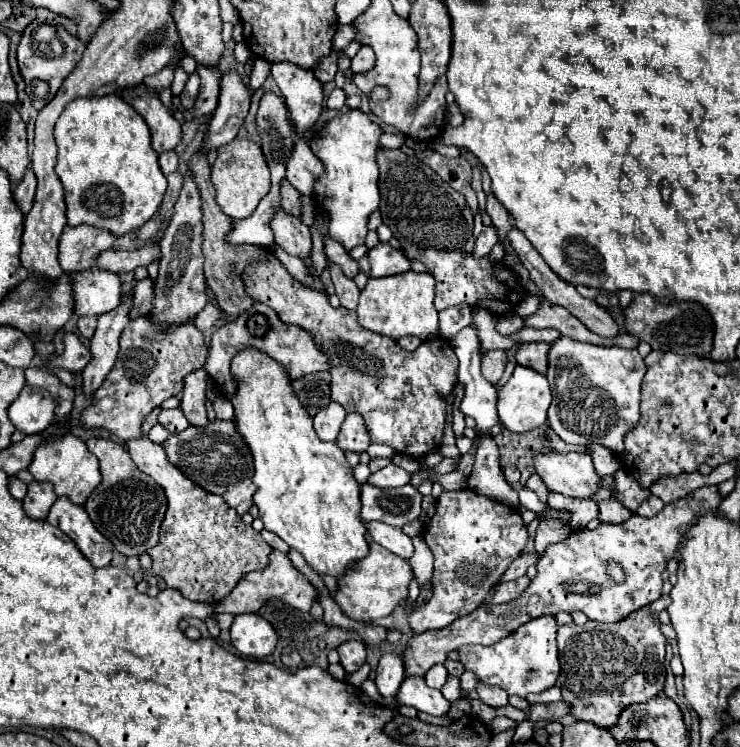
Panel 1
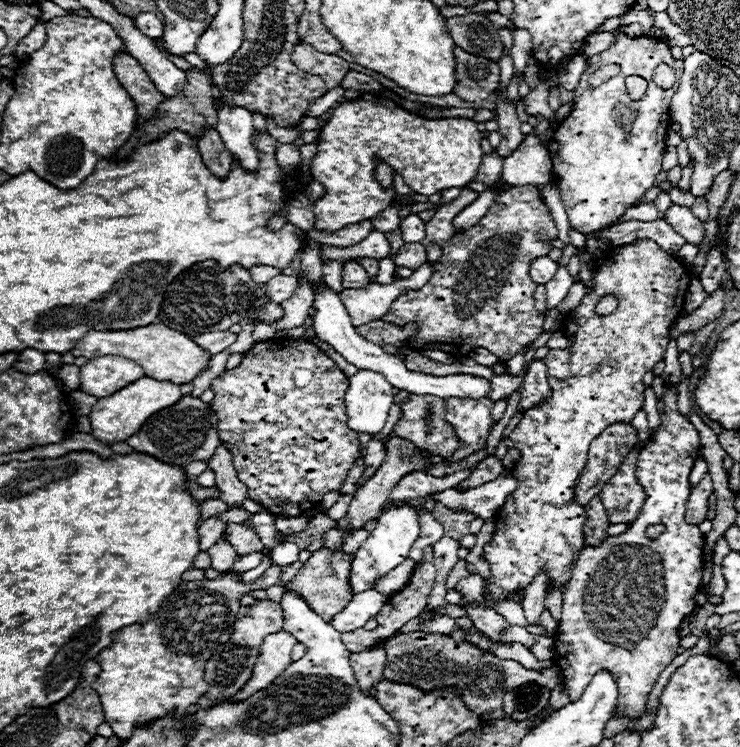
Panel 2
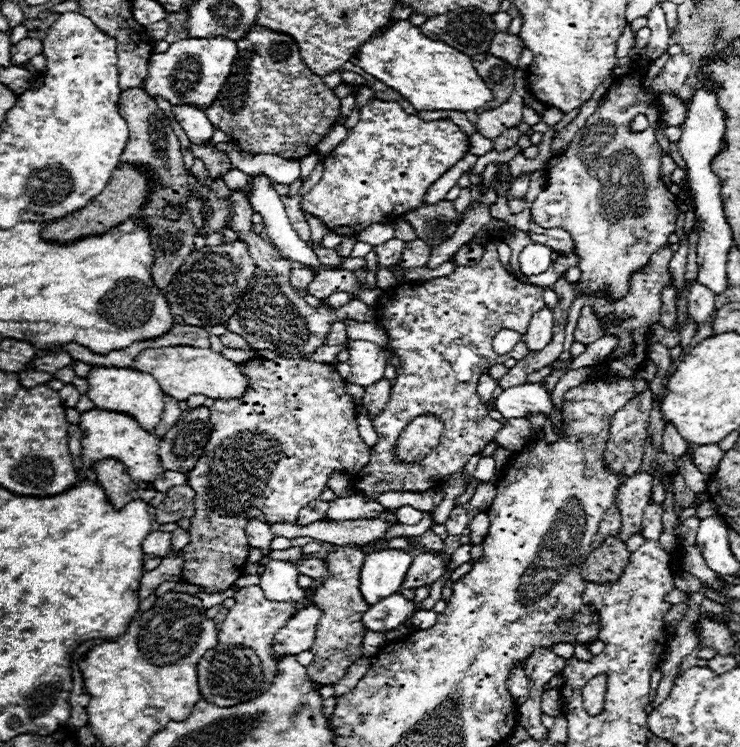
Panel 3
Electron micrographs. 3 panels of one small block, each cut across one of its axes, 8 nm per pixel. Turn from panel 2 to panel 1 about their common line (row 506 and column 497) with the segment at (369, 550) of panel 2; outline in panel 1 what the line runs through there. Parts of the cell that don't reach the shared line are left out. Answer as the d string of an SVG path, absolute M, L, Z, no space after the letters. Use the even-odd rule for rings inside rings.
M516 366L510 380L498 390L496 410L498 410L498 418L504 424L504 428L508 428L510 432L522 434L522 432L542 426L546 422L546 412L548 412L550 402L552 402L552 394L550 394L546 376L534 372L532 368Z

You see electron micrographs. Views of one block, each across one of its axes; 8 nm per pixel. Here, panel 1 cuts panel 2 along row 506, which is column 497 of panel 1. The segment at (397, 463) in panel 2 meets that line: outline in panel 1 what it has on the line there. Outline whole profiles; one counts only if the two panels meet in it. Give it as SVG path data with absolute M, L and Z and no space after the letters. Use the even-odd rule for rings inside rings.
M490 350L482 356L482 376L490 384L496 384L500 380L504 366L506 366L506 352L504 350Z

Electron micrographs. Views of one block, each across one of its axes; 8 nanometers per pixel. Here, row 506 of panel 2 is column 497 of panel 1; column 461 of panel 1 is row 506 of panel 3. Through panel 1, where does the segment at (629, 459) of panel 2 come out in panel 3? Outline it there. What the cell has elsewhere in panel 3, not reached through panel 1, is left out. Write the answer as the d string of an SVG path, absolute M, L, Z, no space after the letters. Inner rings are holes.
M634 474L624 482L624 488L620 488L616 502L622 514L622 530L620 540L626 542L630 536L640 534L642 530L642 514L644 508L650 504L652 496L652 482L654 478L650 474Z

